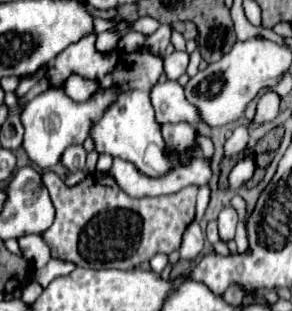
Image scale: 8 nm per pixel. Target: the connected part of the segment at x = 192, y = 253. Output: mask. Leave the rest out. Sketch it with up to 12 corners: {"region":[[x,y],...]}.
{"region":[[198,221],[184,233],[180,257],[188,261],[202,253],[204,233]]}

